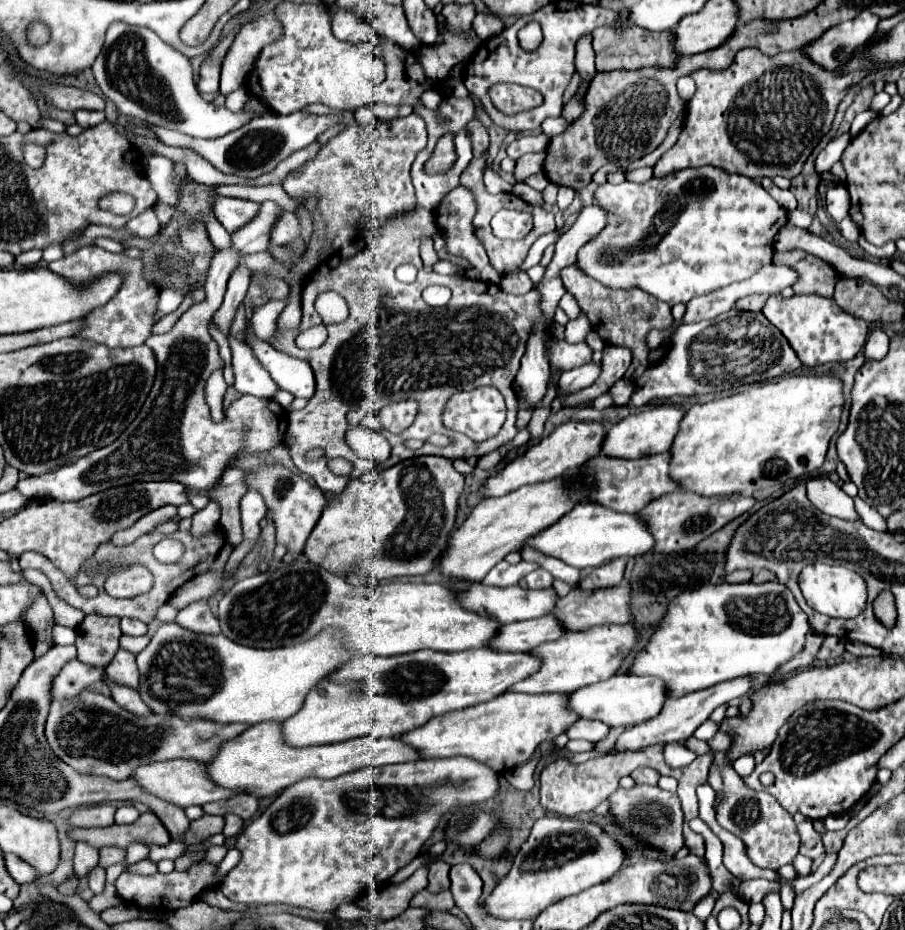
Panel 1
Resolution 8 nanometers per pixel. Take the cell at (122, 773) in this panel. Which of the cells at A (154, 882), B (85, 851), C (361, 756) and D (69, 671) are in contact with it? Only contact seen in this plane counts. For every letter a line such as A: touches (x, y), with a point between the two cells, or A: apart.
A: apart
B: apart
C: touches (225, 742)
D: touches (68, 699)

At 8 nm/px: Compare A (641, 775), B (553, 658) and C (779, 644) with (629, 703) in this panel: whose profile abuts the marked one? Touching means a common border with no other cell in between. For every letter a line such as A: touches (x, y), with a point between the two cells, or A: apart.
A: apart
B: touches (593, 683)
C: touches (654, 676)

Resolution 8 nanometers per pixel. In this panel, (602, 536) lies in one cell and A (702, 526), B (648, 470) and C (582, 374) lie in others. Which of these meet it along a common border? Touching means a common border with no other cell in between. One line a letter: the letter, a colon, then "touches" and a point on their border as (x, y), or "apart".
A: touches (648, 529)
B: touches (612, 507)
C: apart

